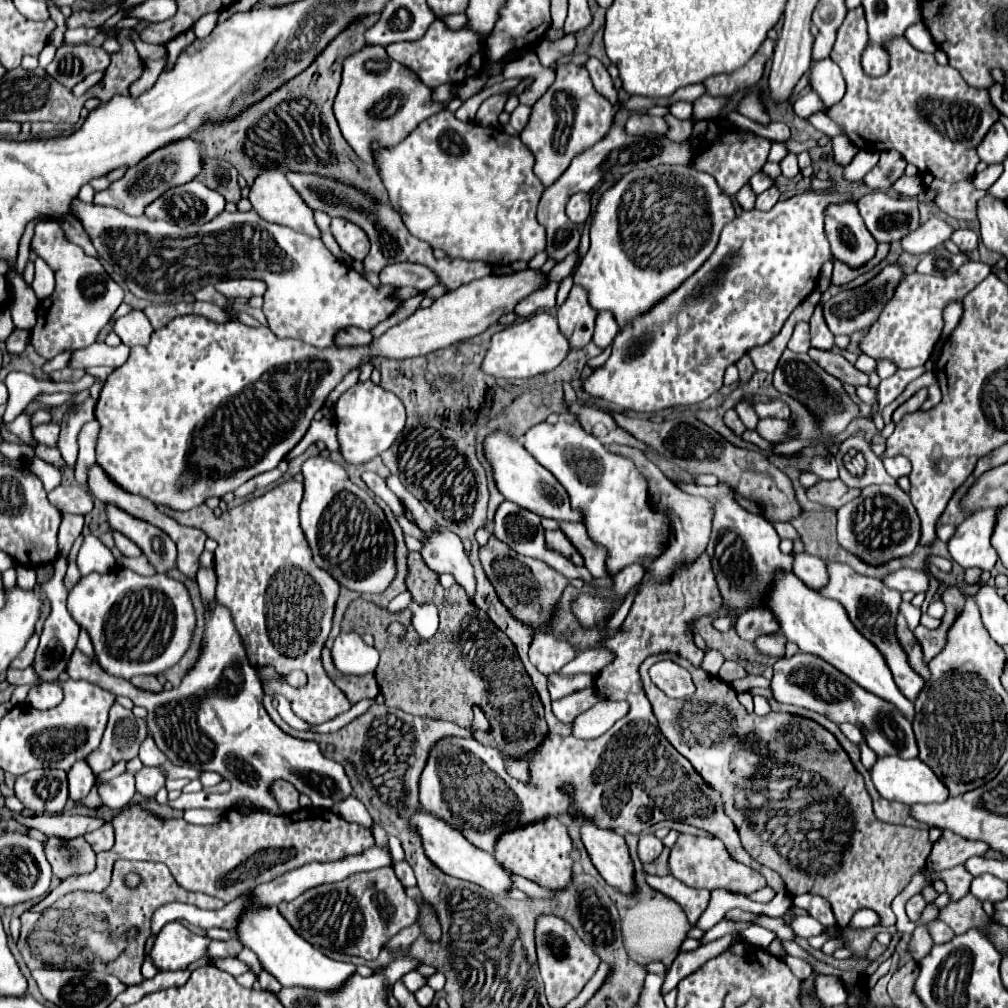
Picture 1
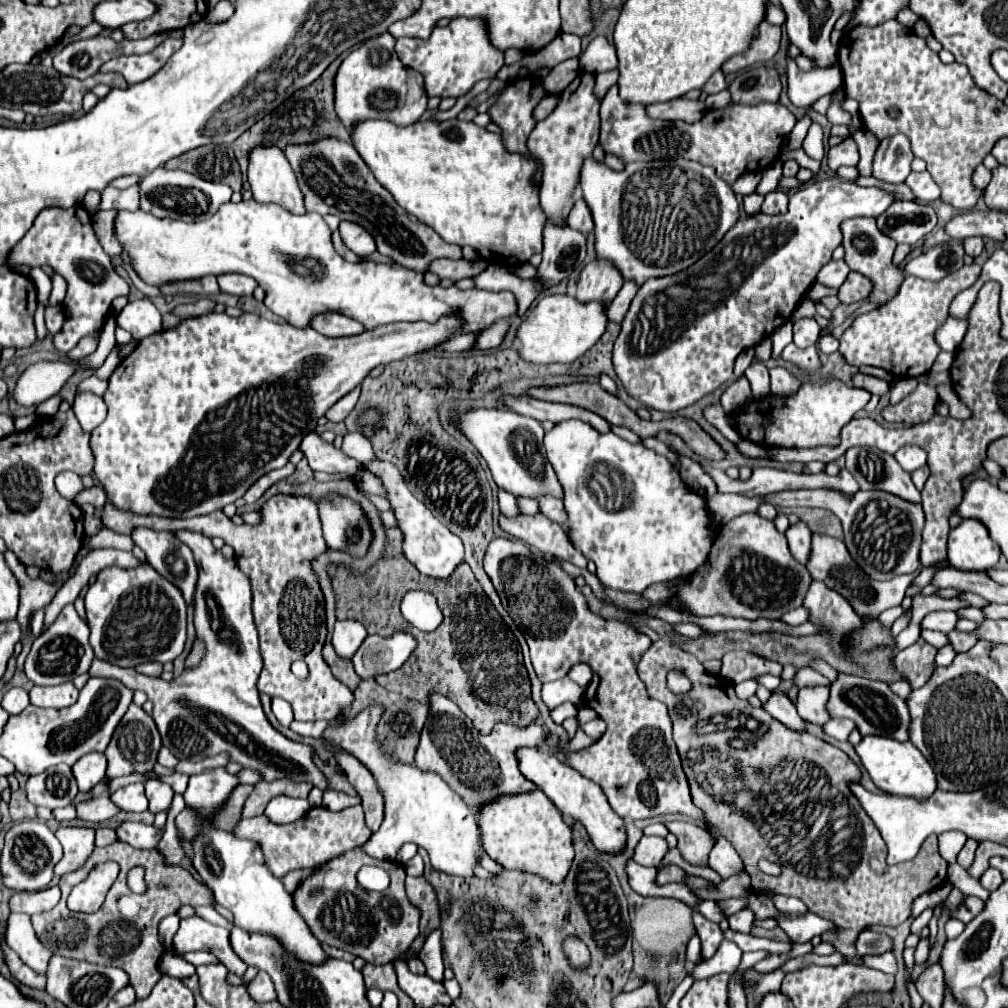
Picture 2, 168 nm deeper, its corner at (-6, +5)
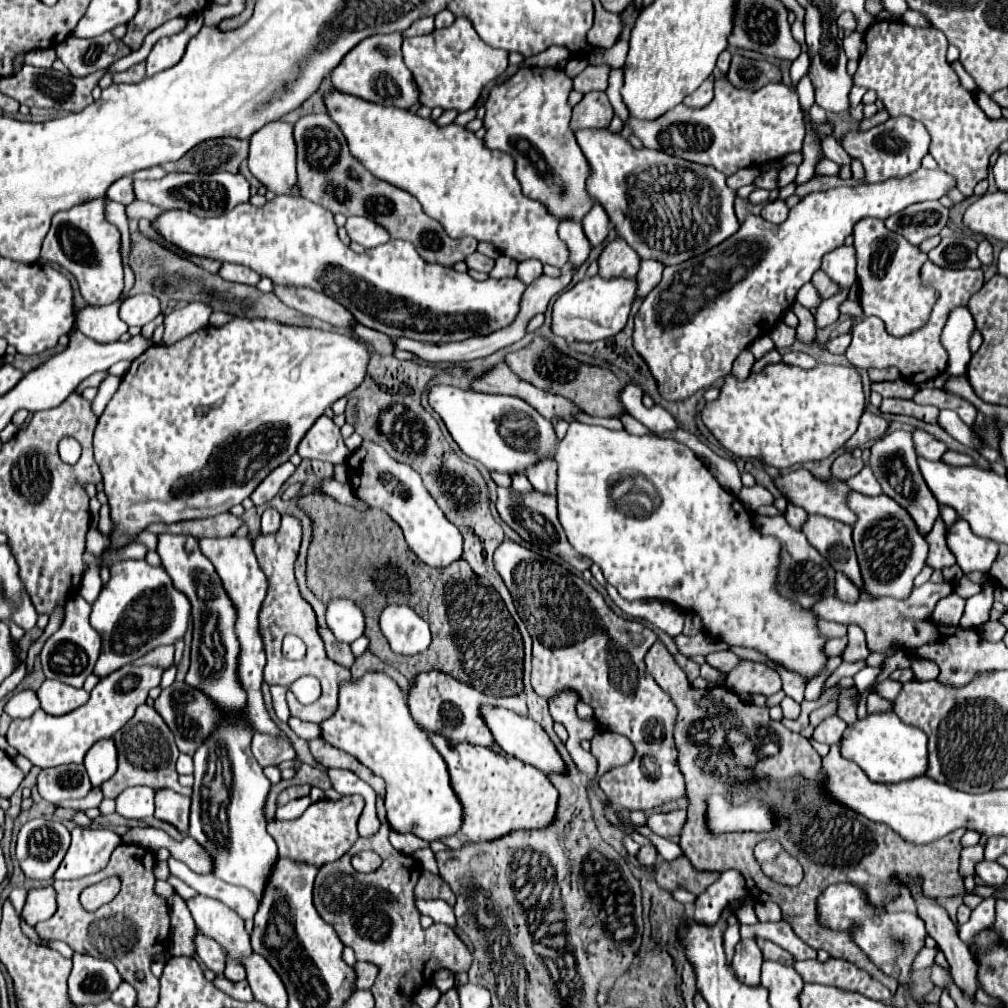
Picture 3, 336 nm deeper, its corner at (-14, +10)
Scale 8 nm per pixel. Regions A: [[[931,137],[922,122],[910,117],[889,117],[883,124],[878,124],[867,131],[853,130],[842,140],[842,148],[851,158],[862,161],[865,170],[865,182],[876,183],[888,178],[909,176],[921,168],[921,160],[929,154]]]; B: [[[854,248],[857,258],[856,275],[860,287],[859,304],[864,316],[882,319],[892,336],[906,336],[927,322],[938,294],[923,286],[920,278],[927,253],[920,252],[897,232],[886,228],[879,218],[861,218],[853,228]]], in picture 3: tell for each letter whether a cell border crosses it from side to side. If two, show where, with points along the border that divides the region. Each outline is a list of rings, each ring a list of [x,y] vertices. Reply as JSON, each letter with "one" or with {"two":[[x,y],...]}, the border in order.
{"A":"one","B":"one"}

